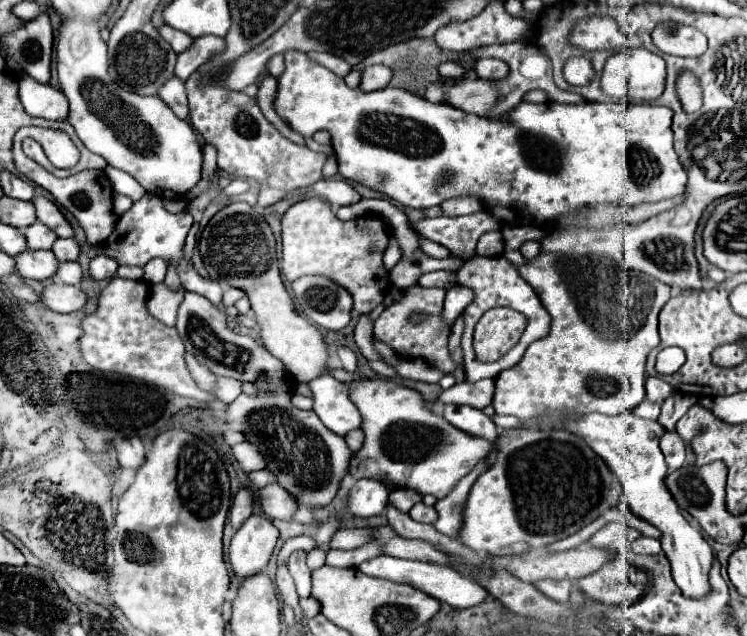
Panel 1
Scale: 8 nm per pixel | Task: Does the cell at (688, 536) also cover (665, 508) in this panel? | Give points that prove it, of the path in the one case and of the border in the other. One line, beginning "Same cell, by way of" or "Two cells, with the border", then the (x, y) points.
Same cell, by way of (673, 524)

